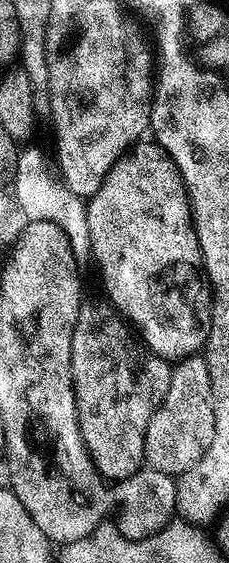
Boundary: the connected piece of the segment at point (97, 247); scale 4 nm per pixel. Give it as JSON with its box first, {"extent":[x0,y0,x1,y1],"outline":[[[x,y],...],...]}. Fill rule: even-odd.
{"extent":[86,141,211,361],"outline":[[[140,141],[134,148],[122,155],[108,175],[101,181],[100,188],[96,193],[86,200],[87,220],[89,221],[89,241],[91,242],[91,259],[99,262],[99,271],[103,274],[103,285],[107,289],[110,306],[114,307],[118,314],[127,320],[128,324],[137,332],[140,339],[147,344],[149,350],[157,353],[162,359],[178,361],[187,359],[190,355],[197,355],[202,352],[207,343],[207,334],[211,328],[211,289],[207,276],[203,273],[203,258],[199,249],[195,227],[191,224],[190,207],[187,204],[187,193],[183,188],[183,182],[179,177],[179,171],[175,163],[167,154],[159,148],[154,141]]]}

